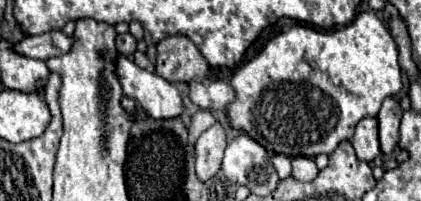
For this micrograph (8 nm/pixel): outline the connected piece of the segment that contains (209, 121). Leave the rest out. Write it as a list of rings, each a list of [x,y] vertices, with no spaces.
[[[198,111],[196,115],[192,115],[192,123],[190,123],[190,137],[192,137],[192,145],[196,145],[196,139],[202,131],[206,131],[208,127],[212,127],[216,121],[212,117],[210,111]]]

